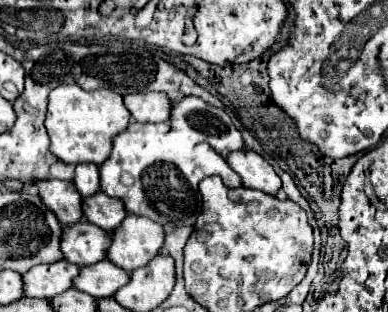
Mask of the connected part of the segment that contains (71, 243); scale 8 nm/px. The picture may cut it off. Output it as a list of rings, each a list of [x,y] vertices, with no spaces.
[[[87,220],[63,228],[63,244],[61,244],[63,256],[73,264],[89,266],[99,260],[105,260],[109,246],[111,236]]]

